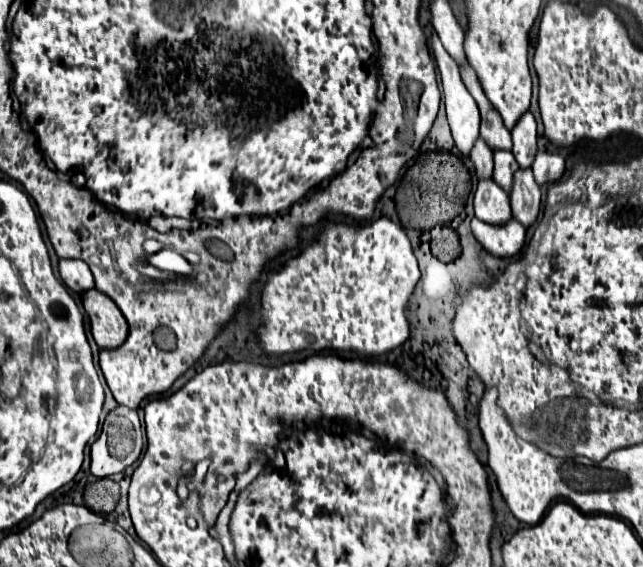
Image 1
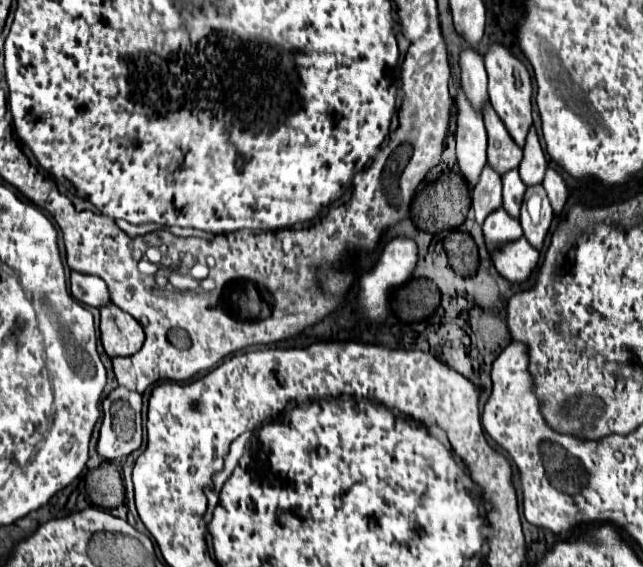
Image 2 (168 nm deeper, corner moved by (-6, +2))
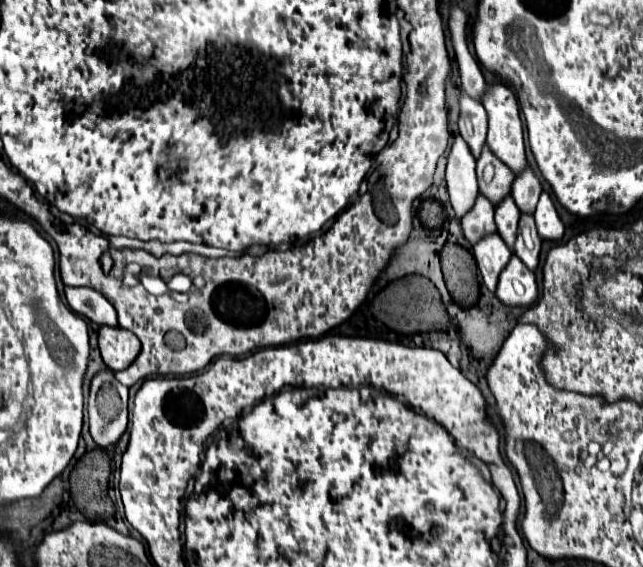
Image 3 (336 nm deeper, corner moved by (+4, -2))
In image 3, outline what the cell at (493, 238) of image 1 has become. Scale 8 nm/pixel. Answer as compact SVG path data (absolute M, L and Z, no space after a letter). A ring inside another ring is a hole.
M517 255L511 257L509 265L501 273L497 297L507 307L531 307L539 297L535 275L521 263L521 259L517 259Z

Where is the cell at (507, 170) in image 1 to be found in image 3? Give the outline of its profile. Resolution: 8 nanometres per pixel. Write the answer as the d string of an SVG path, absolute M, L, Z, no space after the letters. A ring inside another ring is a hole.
M507 197L495 209L495 223L499 227L499 235L507 243L507 247L511 249L511 253L515 253L515 237L517 237L519 217L521 217L521 213L517 211L517 205L513 203L511 197Z

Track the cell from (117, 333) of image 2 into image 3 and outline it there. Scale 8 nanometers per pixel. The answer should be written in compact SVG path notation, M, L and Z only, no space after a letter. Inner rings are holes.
M101 327L99 329L99 349L105 365L113 371L127 369L139 355L139 339L121 327Z

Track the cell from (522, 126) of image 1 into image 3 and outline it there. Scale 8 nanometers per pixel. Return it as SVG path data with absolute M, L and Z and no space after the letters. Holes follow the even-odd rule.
M527 167L519 177L515 177L511 197L513 197L513 201L517 203L517 207L519 207L521 213L533 213L533 211L535 211L535 205L537 205L537 201L539 201L541 191L543 191L543 189L541 189L539 179L537 179L535 173Z

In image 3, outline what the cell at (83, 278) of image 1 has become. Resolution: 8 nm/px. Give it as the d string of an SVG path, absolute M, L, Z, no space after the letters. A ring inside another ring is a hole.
M65 287L65 297L69 307L75 309L75 313L87 317L89 321L109 327L119 325L115 307L99 291L87 287Z

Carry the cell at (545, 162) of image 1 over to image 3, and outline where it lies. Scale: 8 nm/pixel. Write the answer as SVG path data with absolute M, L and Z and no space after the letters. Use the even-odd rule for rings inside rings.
M541 193L541 199L537 203L535 225L537 225L541 239L545 239L545 241L559 241L565 235L565 227L563 227L561 219L553 207L553 201L547 193Z

